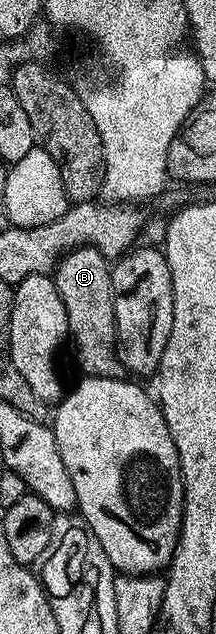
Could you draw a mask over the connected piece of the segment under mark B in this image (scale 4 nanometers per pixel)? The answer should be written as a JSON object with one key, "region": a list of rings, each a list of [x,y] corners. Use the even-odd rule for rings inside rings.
{"region":[[[87,246],[73,248],[66,253],[52,273],[54,285],[68,314],[68,344],[74,347],[74,360],[83,377],[103,376],[121,380],[124,376],[116,347],[118,331],[114,317],[114,291],[110,281],[111,267],[111,261],[105,254]]]}

